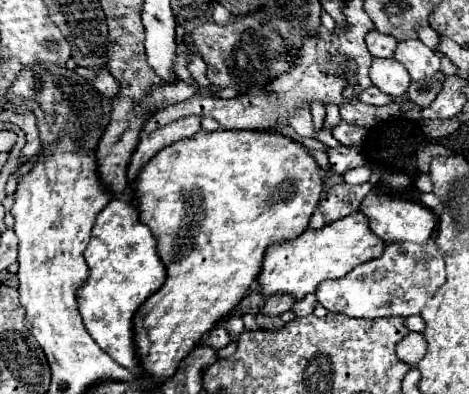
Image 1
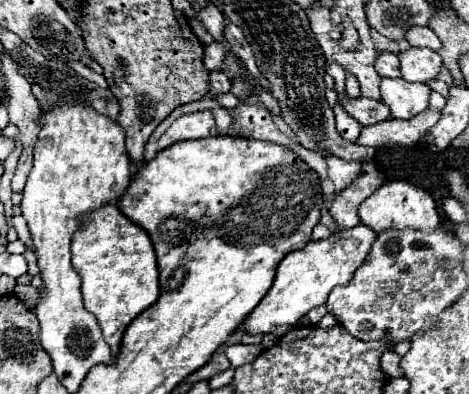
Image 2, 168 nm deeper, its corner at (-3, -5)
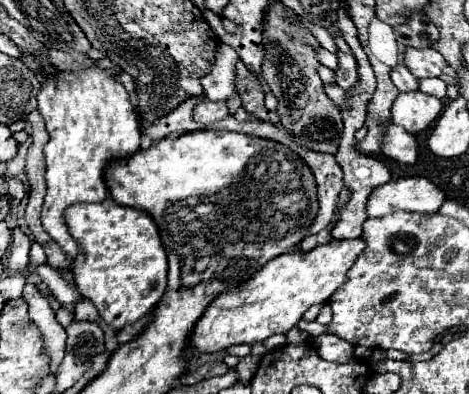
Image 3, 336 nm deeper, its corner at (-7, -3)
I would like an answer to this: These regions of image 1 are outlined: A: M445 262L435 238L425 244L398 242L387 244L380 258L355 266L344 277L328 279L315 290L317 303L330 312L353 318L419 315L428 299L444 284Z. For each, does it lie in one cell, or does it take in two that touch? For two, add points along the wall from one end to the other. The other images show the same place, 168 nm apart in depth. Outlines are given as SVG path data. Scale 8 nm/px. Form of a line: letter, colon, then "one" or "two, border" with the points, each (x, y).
A: one

